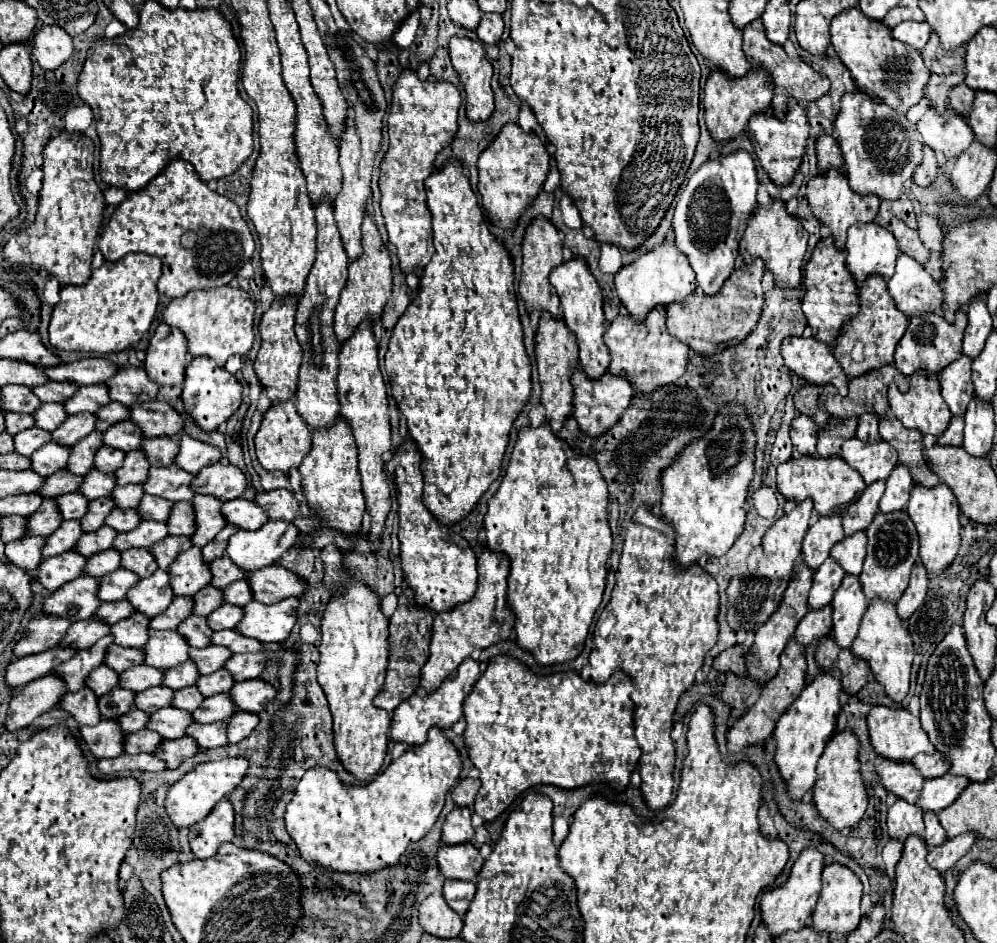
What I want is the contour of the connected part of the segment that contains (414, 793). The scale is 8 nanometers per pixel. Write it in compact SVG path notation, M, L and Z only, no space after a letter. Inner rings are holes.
M440 727L428 731L428 739L422 745L408 747L402 757L394 759L390 767L380 773L374 781L362 785L346 785L338 779L338 773L326 767L312 767L300 779L296 793L286 807L286 831L298 845L300 855L318 867L332 871L358 871L374 873L388 865L394 865L406 847L422 839L436 823L446 793L458 783L462 771L462 757L454 743L444 735Z

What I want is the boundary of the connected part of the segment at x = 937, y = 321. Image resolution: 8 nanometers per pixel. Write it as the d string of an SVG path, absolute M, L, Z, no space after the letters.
M958 311L956 315L958 315L958 321L954 321L954 323L948 323L940 315L922 315L920 319L910 319L904 337L896 345L894 365L906 377L910 377L918 369L926 369L930 373L938 373L946 365L950 365L954 359L958 359L962 355L962 337L964 337L964 329L966 329L968 321L966 321L966 313L964 311Z

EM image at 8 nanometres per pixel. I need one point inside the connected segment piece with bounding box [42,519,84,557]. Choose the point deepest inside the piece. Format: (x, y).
(66, 536)

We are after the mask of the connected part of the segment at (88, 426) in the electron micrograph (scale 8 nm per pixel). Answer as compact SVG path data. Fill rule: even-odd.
M70 415L56 431L52 431L52 441L72 447L80 439L96 431L96 423L98 423L96 415Z

